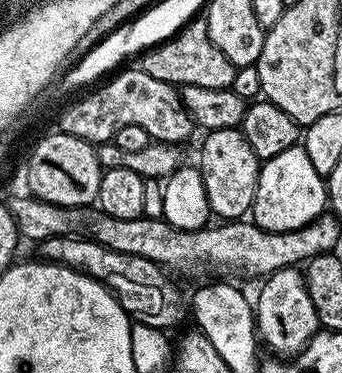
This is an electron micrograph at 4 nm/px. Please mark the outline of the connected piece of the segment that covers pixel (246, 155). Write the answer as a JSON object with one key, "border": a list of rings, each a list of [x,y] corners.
{"border":[[[238,128],[211,131],[204,137],[206,139],[201,143],[199,170],[206,187],[209,210],[214,216],[218,215],[221,221],[240,220],[253,210],[261,163],[251,145],[247,145],[247,137],[243,137]]]}

